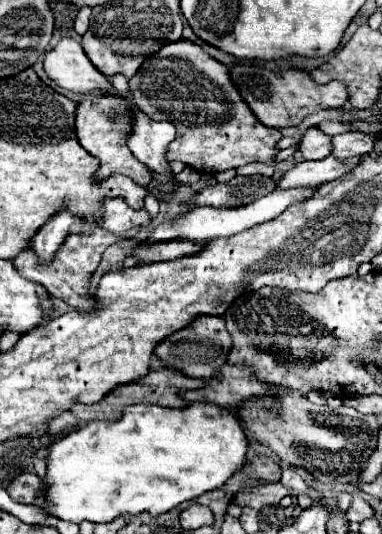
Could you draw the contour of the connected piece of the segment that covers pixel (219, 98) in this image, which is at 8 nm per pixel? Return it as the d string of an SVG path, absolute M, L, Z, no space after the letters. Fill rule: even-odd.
M209 54L205 60L195 62L195 60L185 60L185 58L161 58L161 56L149 56L147 62L139 68L139 72L129 80L131 86L131 96L139 108L155 120L169 120L177 128L177 138L171 142L167 148L167 158L179 160L179 162L195 162L187 164L203 174L215 174L227 168L239 168L249 162L269 162L273 164L273 156L277 152L275 144L281 138L281 130L267 128L263 126L247 108L239 92L235 90L227 66L223 66L219 60L211 58Z

